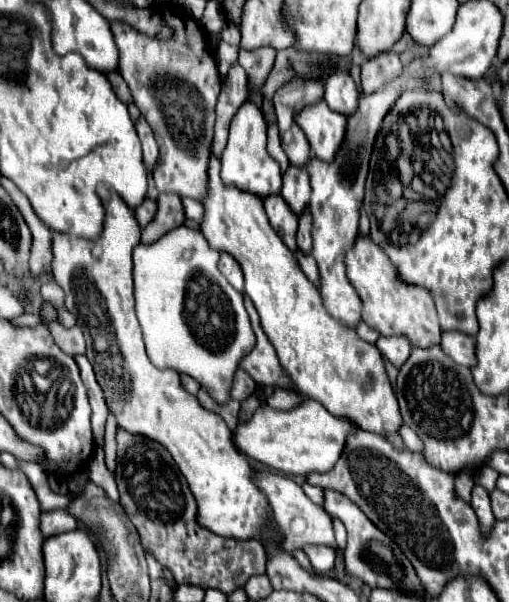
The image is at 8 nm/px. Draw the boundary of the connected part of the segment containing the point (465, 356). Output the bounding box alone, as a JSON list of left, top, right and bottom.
[441,331,477,367]

